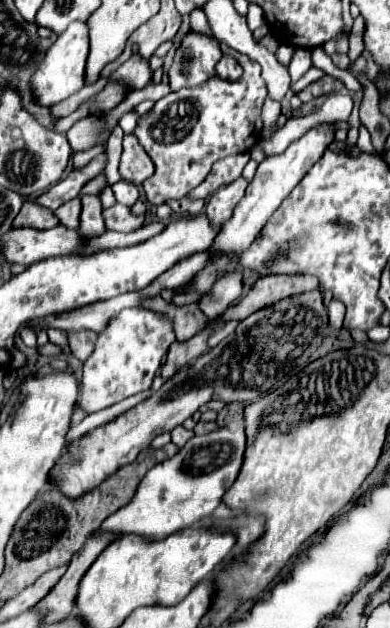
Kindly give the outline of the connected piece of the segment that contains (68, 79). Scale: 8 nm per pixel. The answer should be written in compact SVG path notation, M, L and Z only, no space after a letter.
M75 22L69 24L69 28L49 46L45 52L45 58L33 72L29 80L29 90L33 94L35 104L39 106L53 106L73 92L81 90L85 86L85 64L87 64L87 54L89 54L89 28L85 22Z

